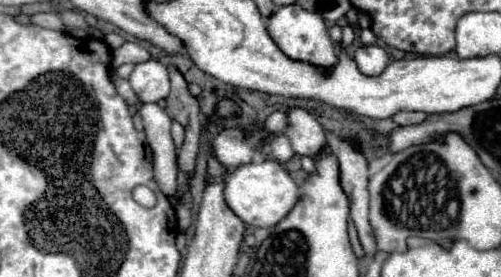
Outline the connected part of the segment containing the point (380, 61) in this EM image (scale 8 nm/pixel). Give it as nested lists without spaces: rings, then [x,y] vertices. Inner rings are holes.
[[[367,45],[357,49],[355,63],[363,75],[375,77],[375,75],[381,75],[381,71],[389,65],[389,55],[385,53],[385,49],[377,45]]]

